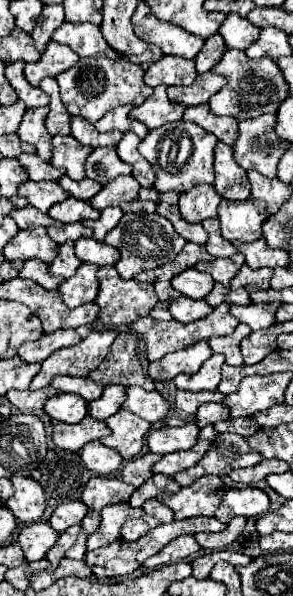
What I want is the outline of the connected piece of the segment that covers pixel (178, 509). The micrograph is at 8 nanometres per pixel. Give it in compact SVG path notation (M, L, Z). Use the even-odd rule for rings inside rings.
M203 475L191 487L181 487L177 493L159 493L157 501L175 511L175 519L205 515L211 517L225 493L225 483L217 475Z

